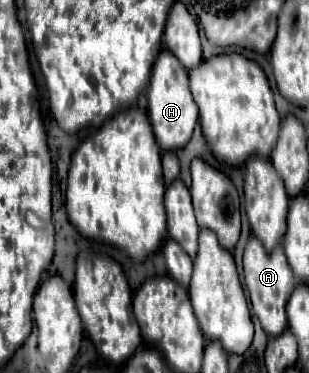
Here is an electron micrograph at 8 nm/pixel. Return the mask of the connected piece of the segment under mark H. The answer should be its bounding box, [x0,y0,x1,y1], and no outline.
[148,51,198,149]

